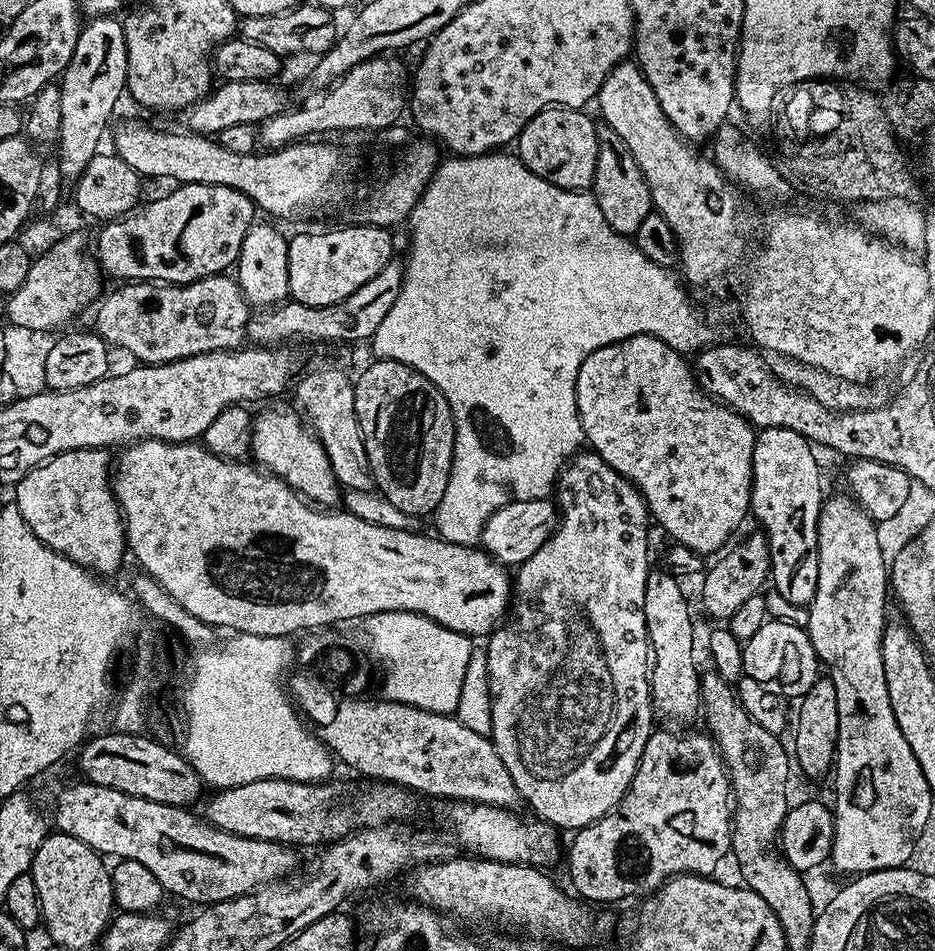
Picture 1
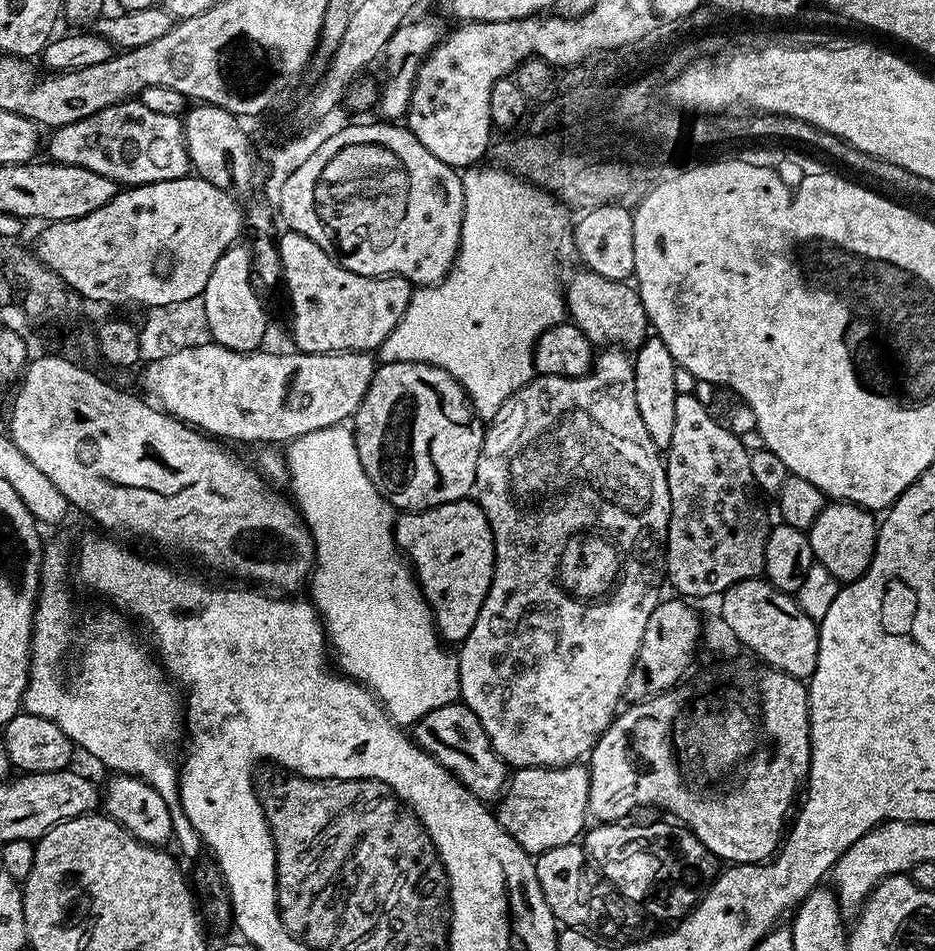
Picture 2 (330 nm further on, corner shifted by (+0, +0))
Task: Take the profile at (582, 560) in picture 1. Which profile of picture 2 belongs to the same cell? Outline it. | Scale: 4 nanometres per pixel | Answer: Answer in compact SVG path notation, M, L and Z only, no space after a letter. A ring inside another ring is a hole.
M615 346L605 347L601 352L604 353L593 359L592 368L584 376L533 375L530 383L502 402L495 420L487 425L480 447L474 500L492 527L496 563L492 566L492 585L482 602L474 630L470 630L458 648L460 700L478 714L478 722L482 722L482 730L486 730L494 750L513 769L560 768L563 764L583 761L591 753L600 735L618 715L638 646L642 646L646 622L650 622L650 614L654 614L662 599L660 587L666 584L664 549L668 542L670 490L664 473L665 461L646 431L642 414L638 414L638 401L634 398L633 357Z

